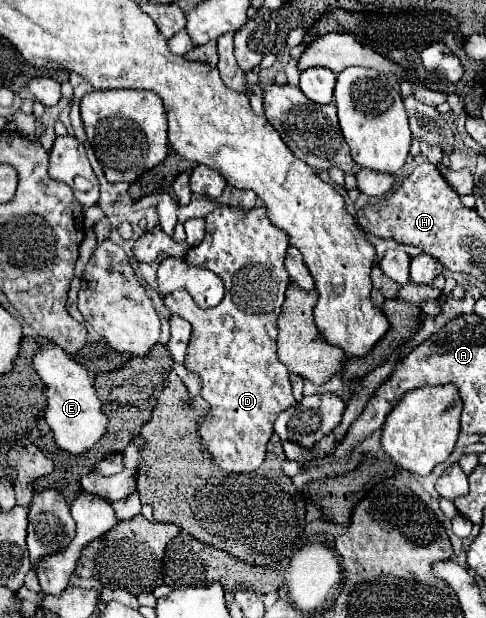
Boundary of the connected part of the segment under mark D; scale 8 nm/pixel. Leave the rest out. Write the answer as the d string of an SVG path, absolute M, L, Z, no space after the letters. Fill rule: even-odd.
M218 205L212 213L206 215L206 235L204 239L190 247L190 265L204 267L222 277L226 295L212 307L202 311L190 297L188 291L174 291L164 297L164 305L174 313L186 319L192 325L192 337L188 345L186 369L196 373L202 381L200 397L208 401L210 411L198 423L198 439L202 449L210 459L228 473L248 473L256 471L266 455L266 443L274 433L274 421L284 411L290 409L296 401L292 397L292 387L288 379L288 369L280 363L276 355L276 331L278 331L278 313L284 303L284 291L290 283L288 271L284 269L286 249L290 245L288 233L276 229L268 221L268 213L262 207L252 209L232 209L230 205Z

